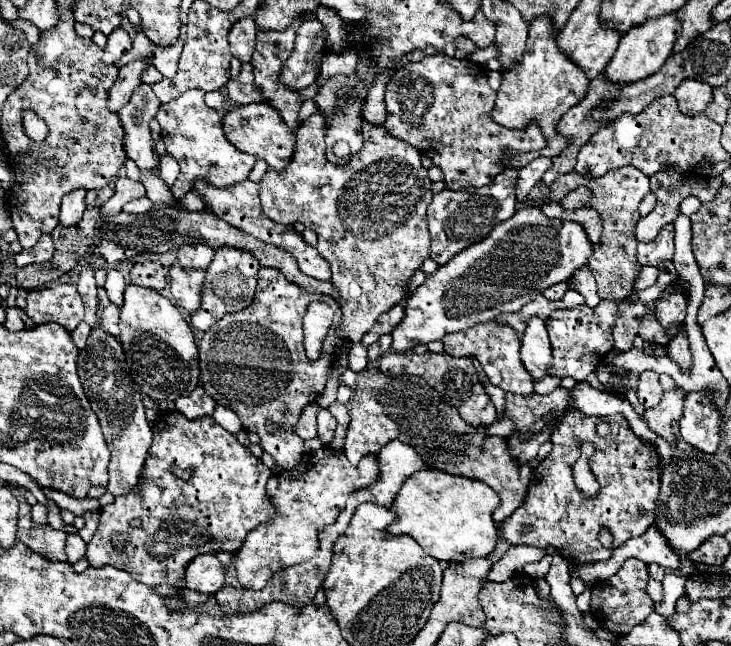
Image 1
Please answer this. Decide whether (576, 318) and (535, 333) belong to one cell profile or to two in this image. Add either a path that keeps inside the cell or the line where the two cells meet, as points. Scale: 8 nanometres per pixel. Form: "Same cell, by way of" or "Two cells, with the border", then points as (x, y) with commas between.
Two cells, with the border (546, 320), (546, 328), (550, 337), (553, 356), (552, 363), (547, 367), (546, 376)

